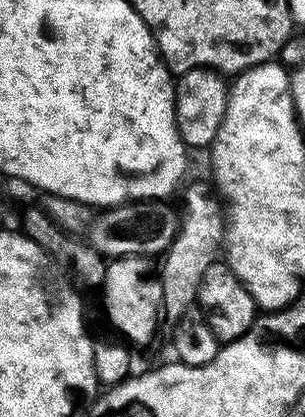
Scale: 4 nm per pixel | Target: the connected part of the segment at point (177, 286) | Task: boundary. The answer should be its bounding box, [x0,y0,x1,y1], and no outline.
[158,182,224,298]

